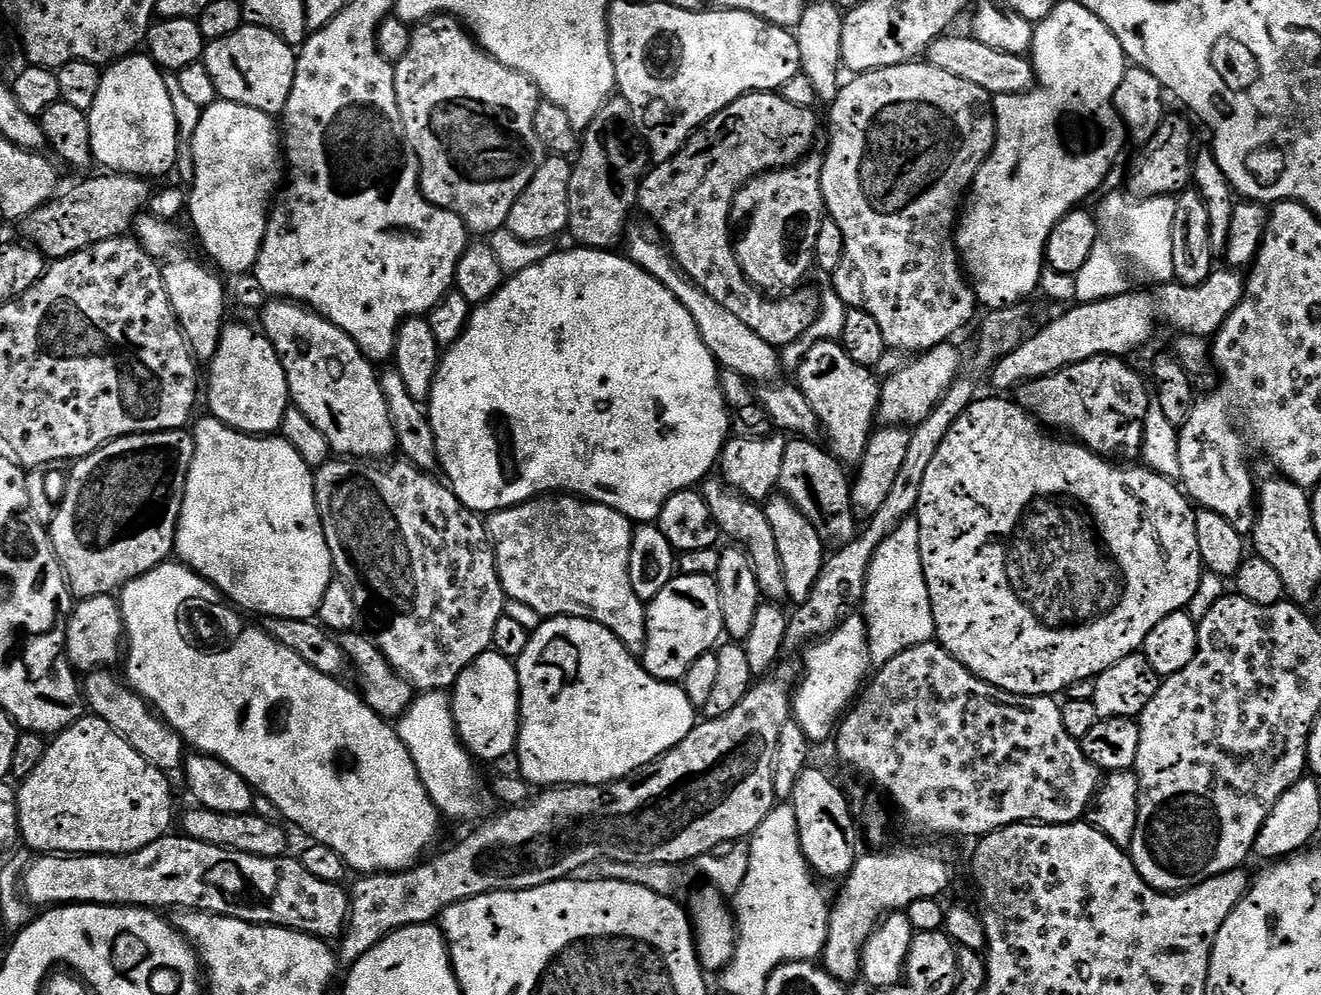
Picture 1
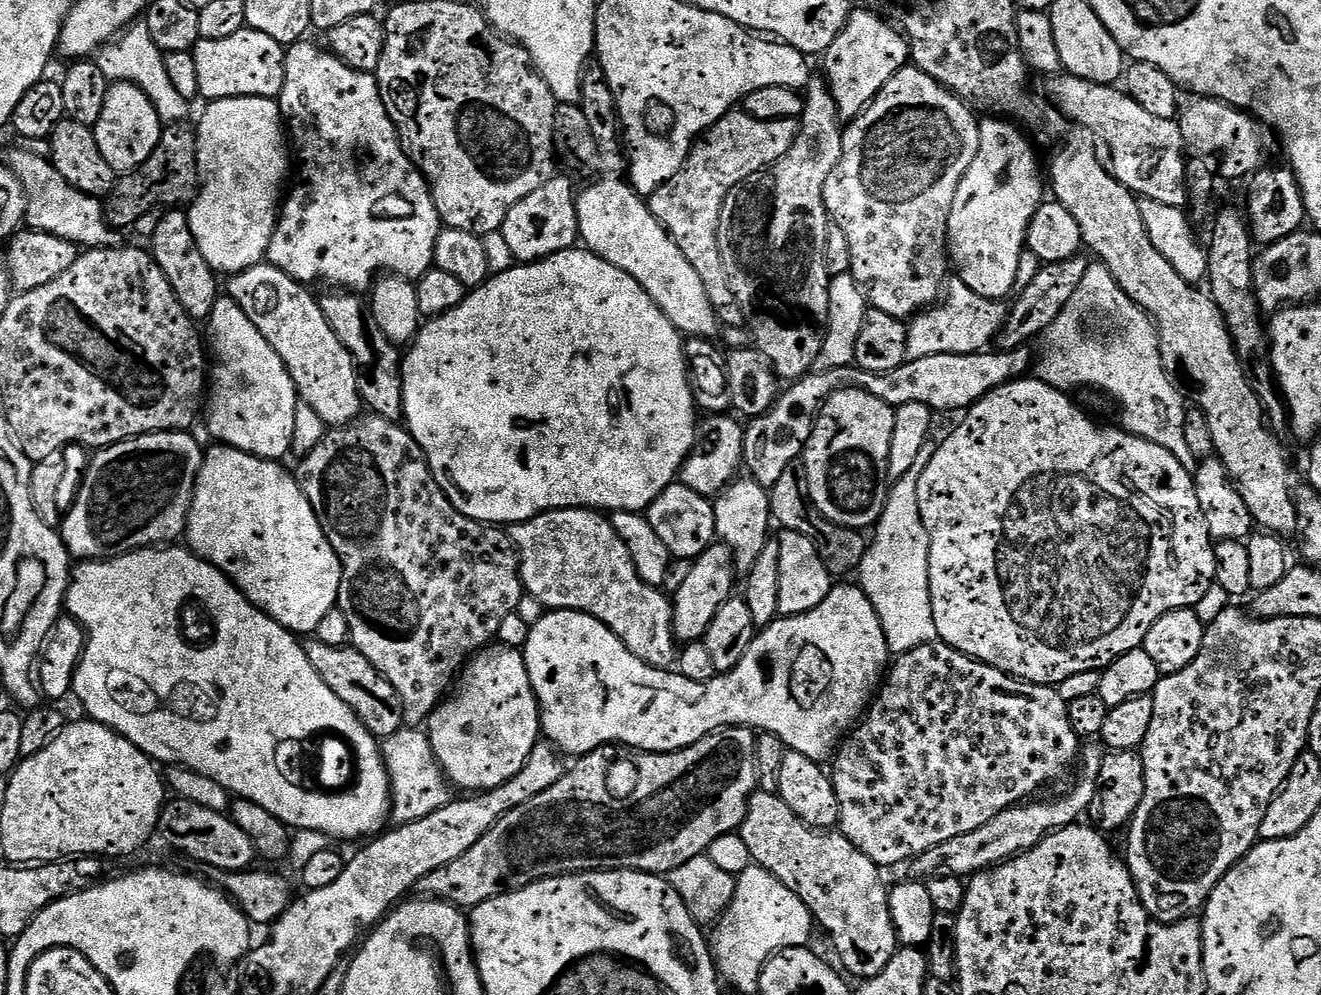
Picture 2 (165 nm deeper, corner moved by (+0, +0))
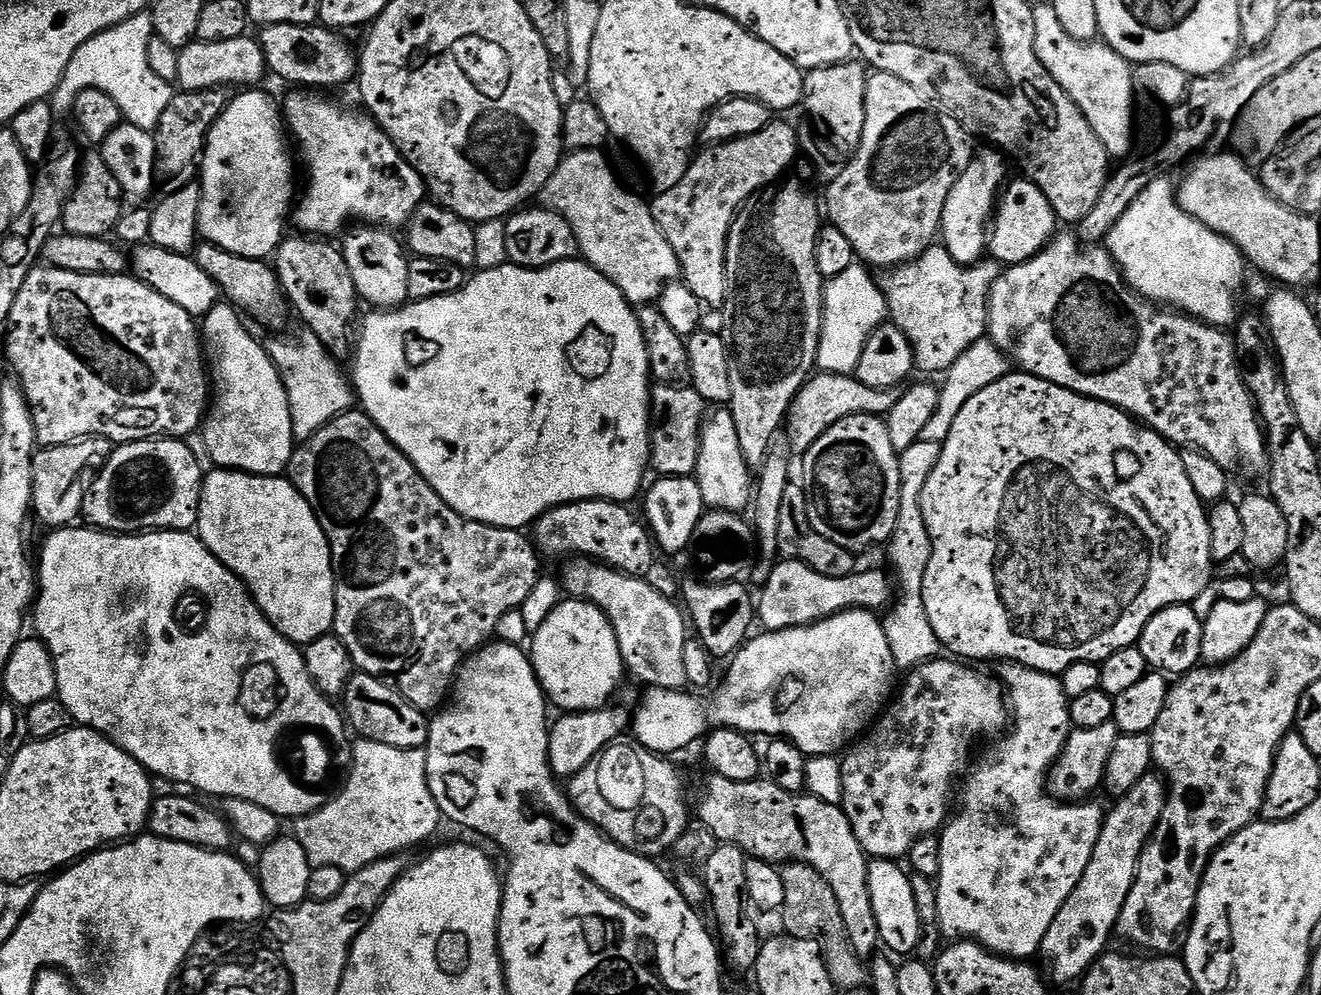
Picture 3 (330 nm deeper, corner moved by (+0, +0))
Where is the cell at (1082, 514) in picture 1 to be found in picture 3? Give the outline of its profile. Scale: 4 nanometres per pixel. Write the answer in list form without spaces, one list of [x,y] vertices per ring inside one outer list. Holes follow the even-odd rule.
[[[1023,370],[1003,376],[998,382],[986,386],[986,390],[978,390],[978,394],[958,410],[950,434],[941,443],[938,466],[930,470],[926,486],[922,486],[920,501],[922,518],[926,518],[926,530],[932,539],[932,557],[926,566],[926,578],[922,578],[926,618],[930,618],[930,626],[934,626],[934,634],[938,634],[941,645],[947,651],[949,648],[953,657],[968,662],[1000,660],[1053,674],[1063,674],[1067,668],[1083,660],[1103,662],[1110,658],[1110,654],[1133,647],[1154,614],[1174,604],[1191,605],[1214,580],[1208,512],[1204,501],[1194,494],[1180,452],[1164,437],[1141,426],[1120,408],[1080,396]]]

